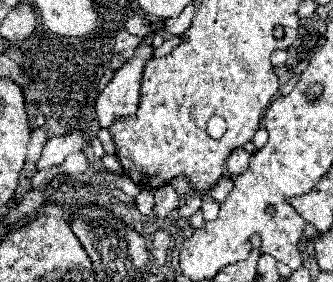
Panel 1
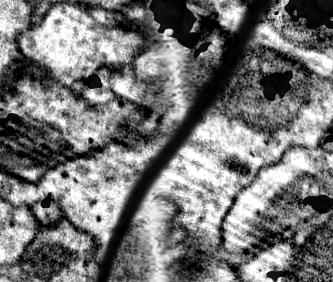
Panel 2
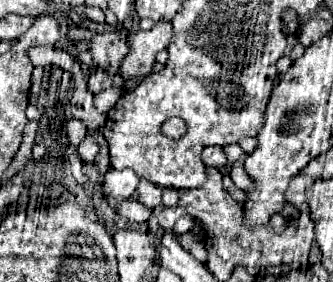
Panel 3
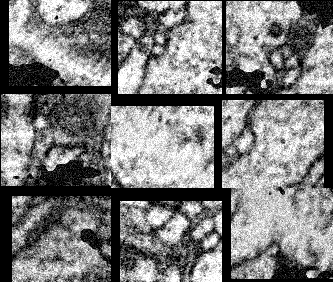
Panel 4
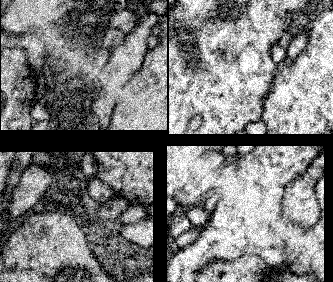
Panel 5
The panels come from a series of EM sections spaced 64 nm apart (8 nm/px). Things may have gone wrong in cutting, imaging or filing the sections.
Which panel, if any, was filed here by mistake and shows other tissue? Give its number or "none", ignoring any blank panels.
2

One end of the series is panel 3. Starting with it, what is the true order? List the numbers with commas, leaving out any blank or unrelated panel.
3, 5, 4, 1

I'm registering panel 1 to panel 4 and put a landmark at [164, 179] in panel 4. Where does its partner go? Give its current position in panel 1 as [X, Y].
[164, 165]

